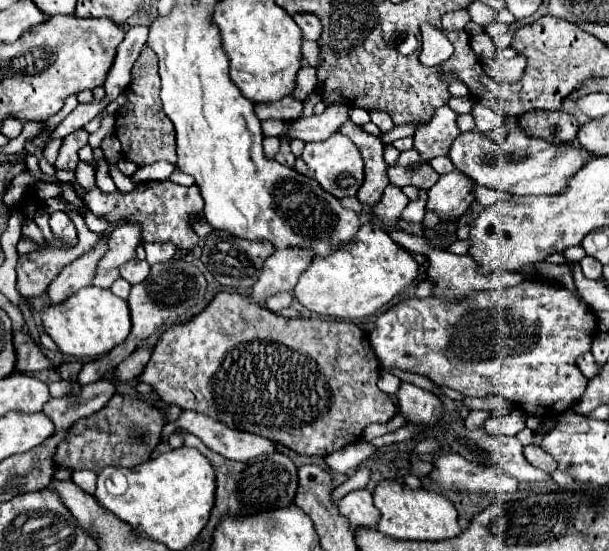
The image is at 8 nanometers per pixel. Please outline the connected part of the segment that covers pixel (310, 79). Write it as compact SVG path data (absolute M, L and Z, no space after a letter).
M304 65L298 75L296 75L296 85L292 91L292 97L298 101L304 101L316 87L316 75L314 75L314 67Z

